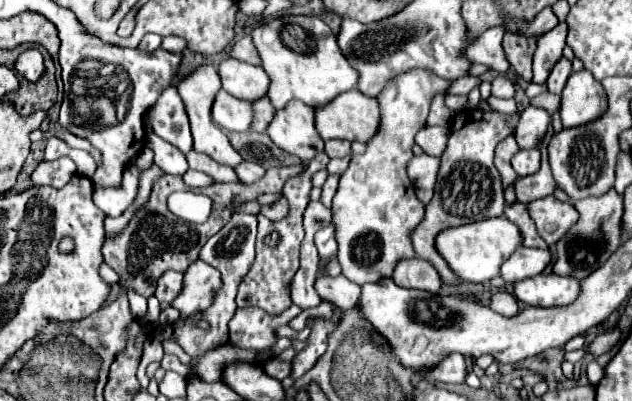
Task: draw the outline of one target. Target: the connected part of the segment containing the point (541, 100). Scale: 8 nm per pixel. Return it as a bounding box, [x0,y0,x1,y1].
[530,93,560,113]

